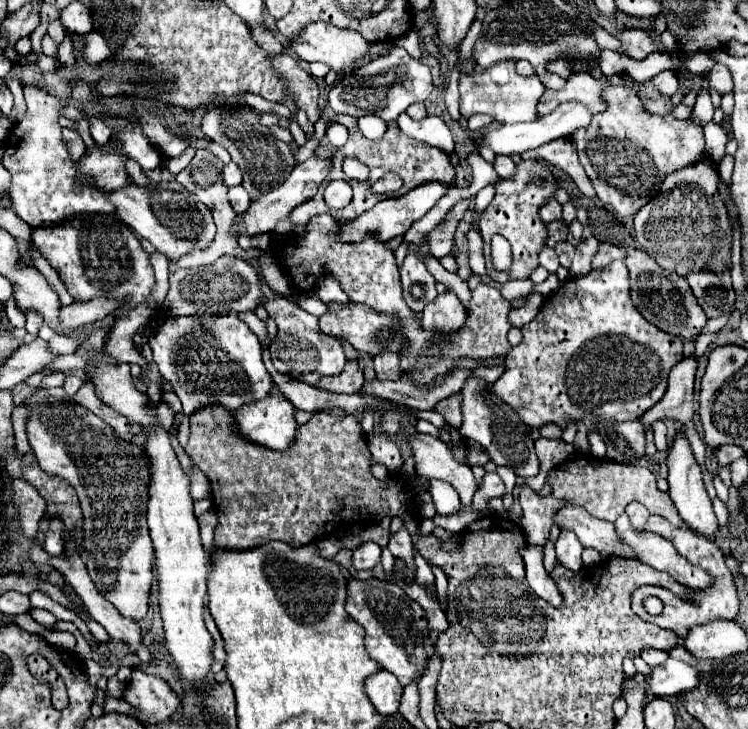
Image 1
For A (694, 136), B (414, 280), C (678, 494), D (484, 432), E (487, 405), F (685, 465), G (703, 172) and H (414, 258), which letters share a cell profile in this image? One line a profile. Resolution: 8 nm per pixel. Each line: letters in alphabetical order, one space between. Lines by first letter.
A
B H
C F
D E
G

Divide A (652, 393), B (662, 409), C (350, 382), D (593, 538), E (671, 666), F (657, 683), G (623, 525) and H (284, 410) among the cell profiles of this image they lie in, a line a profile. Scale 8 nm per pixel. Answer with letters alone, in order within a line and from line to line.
A
B
C
D
E F
G
H

